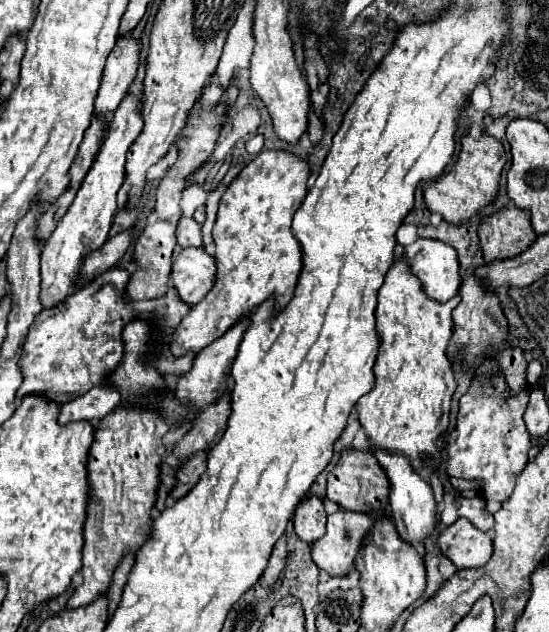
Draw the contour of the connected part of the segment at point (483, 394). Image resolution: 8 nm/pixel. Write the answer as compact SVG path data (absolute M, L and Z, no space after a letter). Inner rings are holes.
M486 360L478 376L492 376L492 382L474 380L470 390L460 398L460 412L456 420L456 430L448 440L448 474L456 478L480 478L484 482L482 492L486 500L504 502L514 490L514 478L528 464L530 434L524 424L524 412L528 404L528 390L512 396L504 384L502 374L494 360Z

